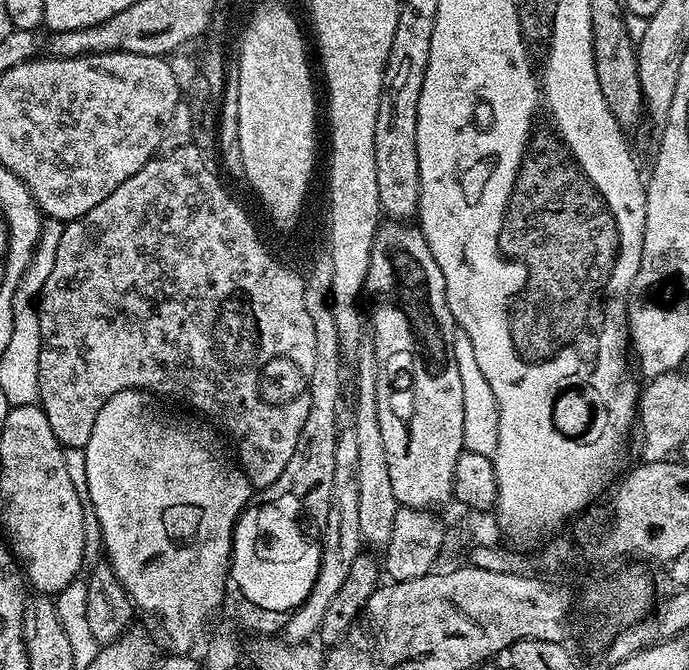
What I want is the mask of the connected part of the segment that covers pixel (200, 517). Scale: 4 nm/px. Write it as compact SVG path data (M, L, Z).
M127 388L114 394L114 398L110 398L110 402L102 406L102 410L98 410L98 418L94 418L94 430L90 430L90 442L86 442L83 449L86 458L86 482L90 485L91 508L98 518L102 548L105 553L108 551L107 563L114 570L118 582L122 582L133 609L140 611L141 608L142 611L149 612L165 646L172 648L168 650L184 654L189 651L192 639L203 630L204 623L215 614L216 607L219 609L224 603L224 583L232 558L232 529L236 527L241 512L248 507L254 489L243 470L231 459L228 461L224 457L223 450L208 437L206 429L199 428L196 424L187 424L180 416L167 416L166 413L159 412L152 405L152 400L149 393L141 392L139 388Z

